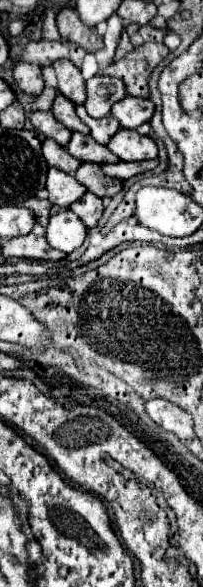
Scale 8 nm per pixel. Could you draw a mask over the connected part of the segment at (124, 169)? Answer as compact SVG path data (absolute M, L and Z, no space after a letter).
M119 161L115 165L103 165L103 173L109 175L109 177L117 177L117 179L129 179L129 177L135 177L135 175L141 175L145 169L139 161L135 163L125 163L125 161Z

